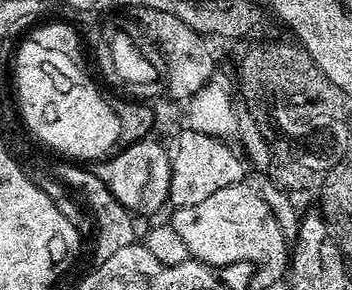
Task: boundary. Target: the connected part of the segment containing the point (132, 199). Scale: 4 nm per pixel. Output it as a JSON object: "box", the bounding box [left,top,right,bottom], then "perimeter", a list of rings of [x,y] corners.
{"box":[92,138,172,217],"perimeter":[[[147,138],[107,155],[93,165],[92,171],[112,192],[112,196],[135,217],[154,216],[170,199],[172,170],[166,153],[167,145]]]}

